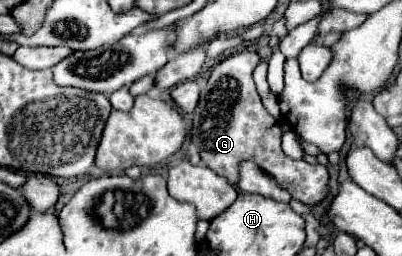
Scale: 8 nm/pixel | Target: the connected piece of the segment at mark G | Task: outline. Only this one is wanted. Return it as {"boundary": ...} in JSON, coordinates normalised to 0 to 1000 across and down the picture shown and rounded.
{"boundary":[[[600,199],[535,254],[525,301],[500,348],[490,426],[480,434],[475,543],[485,543],[505,637],[540,684],[560,691],[575,723],[590,723],[595,637],[619,621],[684,691],[689,723],[714,738],[729,777],[759,801],[789,801],[813,762],[813,660],[794,637],[779,645],[754,621],[729,629],[699,590],[699,496],[689,465],[659,434],[629,316],[629,277],[644,238],[639,207]]]}

